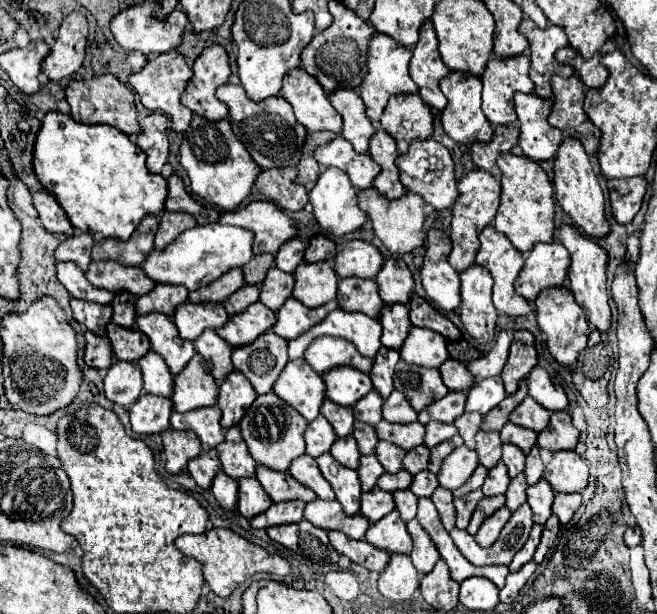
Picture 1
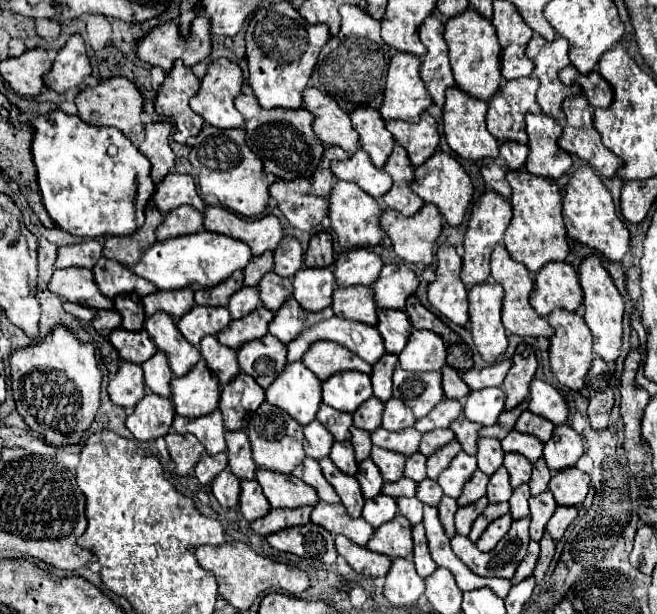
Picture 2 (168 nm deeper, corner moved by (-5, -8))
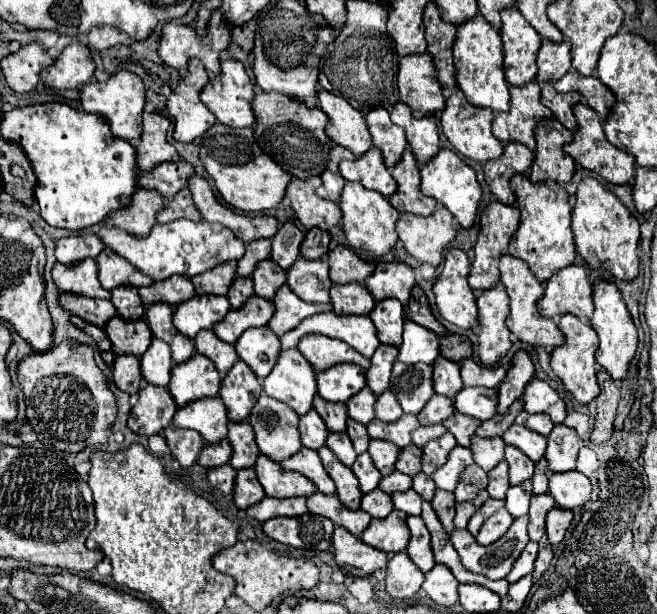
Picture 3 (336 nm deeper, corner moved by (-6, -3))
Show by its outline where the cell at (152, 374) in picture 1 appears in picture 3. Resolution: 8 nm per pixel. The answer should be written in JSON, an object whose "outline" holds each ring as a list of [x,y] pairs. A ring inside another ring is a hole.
{"outline":[[[152,339],[146,353],[140,357],[140,369],[142,369],[142,377],[146,379],[146,383],[168,387],[170,369],[172,369],[168,343]]]}

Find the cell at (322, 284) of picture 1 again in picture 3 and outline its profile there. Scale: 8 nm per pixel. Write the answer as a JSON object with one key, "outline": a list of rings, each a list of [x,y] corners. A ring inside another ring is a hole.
{"outline":[[[296,259],[296,263],[288,269],[286,285],[308,303],[328,303],[328,291],[332,287],[332,281],[328,277],[328,263],[324,259]]]}

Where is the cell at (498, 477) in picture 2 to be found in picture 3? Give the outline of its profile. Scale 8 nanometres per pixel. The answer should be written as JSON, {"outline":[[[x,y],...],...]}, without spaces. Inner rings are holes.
{"outline":[[[502,461],[492,471],[488,471],[488,487],[486,487],[486,491],[490,493],[492,499],[504,499],[508,487],[510,487],[508,463]]]}

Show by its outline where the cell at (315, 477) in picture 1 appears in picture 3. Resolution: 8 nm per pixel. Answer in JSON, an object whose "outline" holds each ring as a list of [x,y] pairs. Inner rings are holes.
{"outline":[[[302,447],[296,455],[284,459],[280,465],[282,465],[284,469],[288,469],[288,471],[296,471],[296,473],[306,475],[306,477],[318,487],[320,493],[332,495],[332,493],[336,491],[330,475],[324,471],[324,467],[322,467],[322,463],[320,463],[318,453],[312,451],[312,449]]]}

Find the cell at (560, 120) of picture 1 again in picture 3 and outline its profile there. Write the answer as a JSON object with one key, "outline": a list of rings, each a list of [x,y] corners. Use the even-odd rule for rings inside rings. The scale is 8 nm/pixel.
{"outline":[[[578,103],[574,107],[576,113],[576,121],[578,121],[578,129],[574,133],[572,143],[564,145],[564,151],[568,155],[572,155],[572,159],[582,167],[588,169],[592,173],[598,173],[602,179],[606,179],[608,183],[614,185],[628,185],[634,177],[634,167],[636,167],[636,159],[632,159],[632,155],[628,155],[626,151],[620,151],[616,147],[612,147],[612,143],[608,143],[604,129],[602,129],[602,119],[596,115],[596,111],[592,111],[592,107]]]}

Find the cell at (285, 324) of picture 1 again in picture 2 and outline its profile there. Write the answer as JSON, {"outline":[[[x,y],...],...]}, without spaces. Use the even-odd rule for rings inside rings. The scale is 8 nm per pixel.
{"outline":[[[287,298],[285,304],[277,310],[273,322],[269,324],[269,332],[275,338],[279,338],[283,344],[289,344],[291,340],[295,340],[295,336],[299,336],[299,332],[303,332],[309,326],[315,326],[331,316],[333,316],[331,308],[325,308],[321,312],[307,312],[307,310],[299,308],[297,300]]]}

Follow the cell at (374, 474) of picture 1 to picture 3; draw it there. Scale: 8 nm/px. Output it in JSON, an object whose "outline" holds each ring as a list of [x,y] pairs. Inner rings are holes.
{"outline":[[[368,453],[358,455],[358,459],[356,459],[354,465],[352,465],[352,471],[354,471],[354,475],[356,475],[358,481],[360,481],[362,493],[374,491],[374,489],[378,487],[380,479],[382,479],[380,471],[376,471],[376,467],[374,467],[374,463],[372,463],[372,457],[370,457]]]}

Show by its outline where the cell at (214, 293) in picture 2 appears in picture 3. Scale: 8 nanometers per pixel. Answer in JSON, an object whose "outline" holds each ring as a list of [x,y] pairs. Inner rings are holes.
{"outline":[[[228,261],[228,263],[220,263],[220,267],[214,267],[212,271],[204,271],[196,275],[192,283],[198,295],[204,295],[204,293],[226,295],[234,277],[236,277],[236,261]]]}

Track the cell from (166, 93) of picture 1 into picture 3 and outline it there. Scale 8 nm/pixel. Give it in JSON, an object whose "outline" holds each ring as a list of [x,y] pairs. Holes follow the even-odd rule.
{"outline":[[[192,59],[188,67],[188,83],[180,81],[168,97],[168,113],[174,118],[173,137],[180,143],[192,143],[216,123],[216,115],[200,101],[200,91],[208,81],[210,75],[200,59]]]}

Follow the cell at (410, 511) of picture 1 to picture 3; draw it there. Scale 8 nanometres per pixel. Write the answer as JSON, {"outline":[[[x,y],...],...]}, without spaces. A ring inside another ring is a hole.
{"outline":[[[408,489],[402,493],[392,493],[392,503],[394,503],[394,509],[400,509],[408,515],[420,515],[422,497],[414,489]]]}

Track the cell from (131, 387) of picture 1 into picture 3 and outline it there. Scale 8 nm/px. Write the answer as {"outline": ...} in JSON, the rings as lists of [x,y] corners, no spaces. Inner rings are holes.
{"outline":[[[118,355],[112,365],[114,383],[124,393],[138,393],[142,385],[142,373],[140,373],[140,361],[136,355]]]}

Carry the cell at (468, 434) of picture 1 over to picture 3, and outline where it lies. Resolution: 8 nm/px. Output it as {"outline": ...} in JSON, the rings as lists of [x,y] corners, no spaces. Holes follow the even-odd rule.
{"outline":[[[454,413],[454,415],[448,417],[442,425],[456,437],[458,445],[462,445],[462,447],[470,447],[470,437],[472,437],[474,431],[478,429],[480,421],[468,417],[468,415],[462,415],[462,413]]]}

